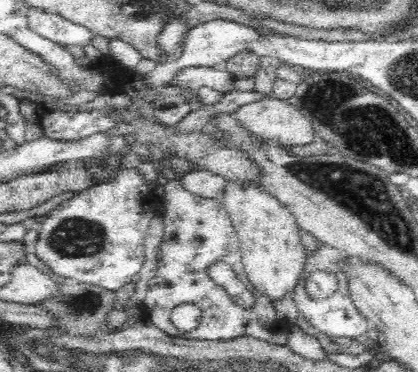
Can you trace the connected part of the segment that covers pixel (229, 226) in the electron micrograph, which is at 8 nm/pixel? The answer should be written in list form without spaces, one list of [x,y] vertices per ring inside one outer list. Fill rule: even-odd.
[[[180,179],[167,180],[164,185],[164,196],[162,200],[165,202],[164,217],[164,233],[162,241],[157,249],[158,269],[155,277],[151,278],[148,283],[145,299],[139,303],[144,318],[155,324],[165,333],[180,338],[190,340],[201,340],[210,342],[226,342],[241,336],[249,336],[255,339],[271,342],[272,344],[286,345],[285,329],[279,325],[281,315],[275,310],[274,303],[269,298],[264,297],[253,290],[250,286],[250,279],[244,270],[242,264],[242,253],[238,233],[231,221],[227,211],[225,211],[222,201],[216,199],[207,199],[199,197],[183,187]],[[215,263],[226,263],[234,270],[235,275],[243,285],[249,287],[251,295],[254,296],[254,302],[251,307],[243,307],[237,305],[227,290],[209,276],[209,267]],[[179,305],[196,305],[201,310],[201,315],[195,329],[188,332],[182,332],[177,329],[171,321],[171,315],[175,307]]]

